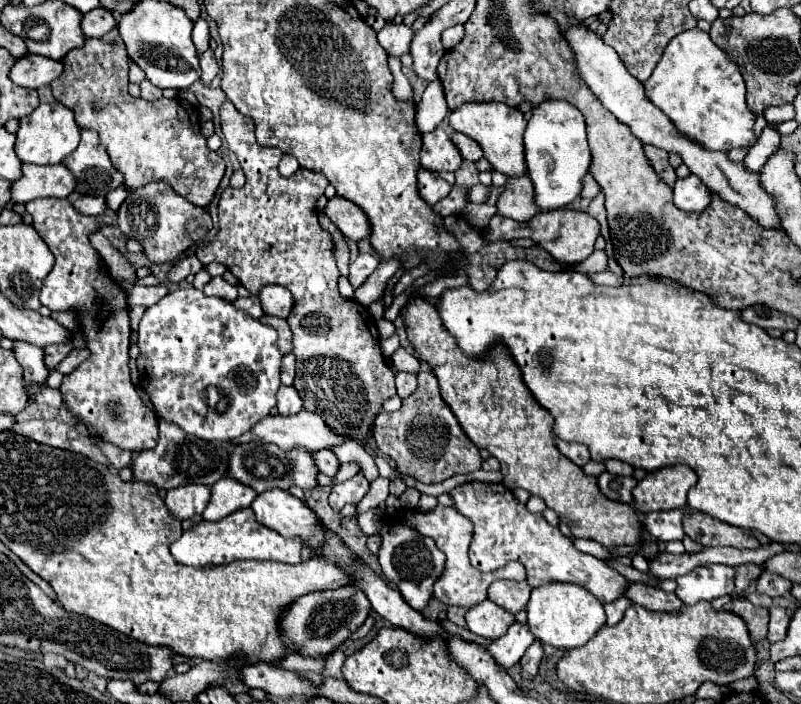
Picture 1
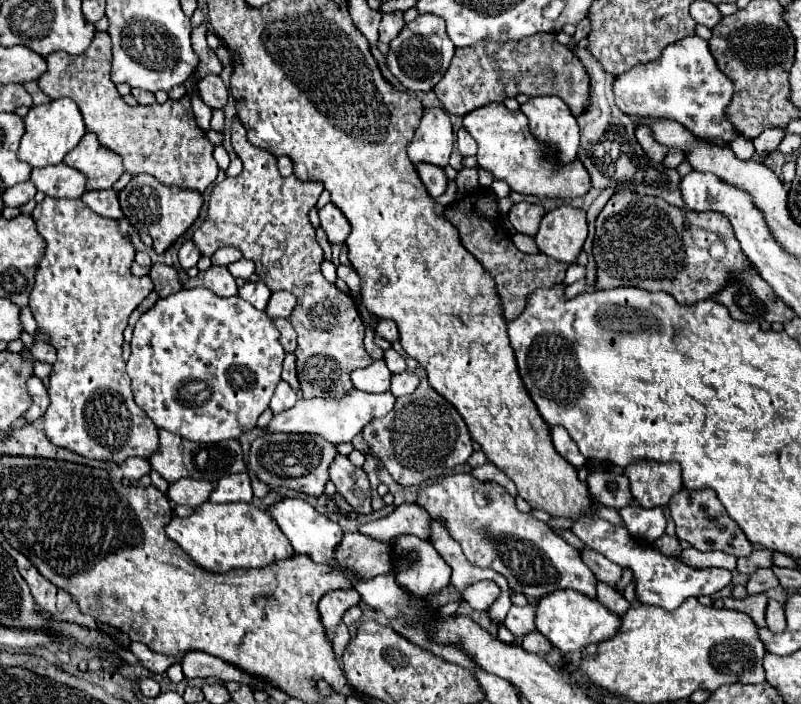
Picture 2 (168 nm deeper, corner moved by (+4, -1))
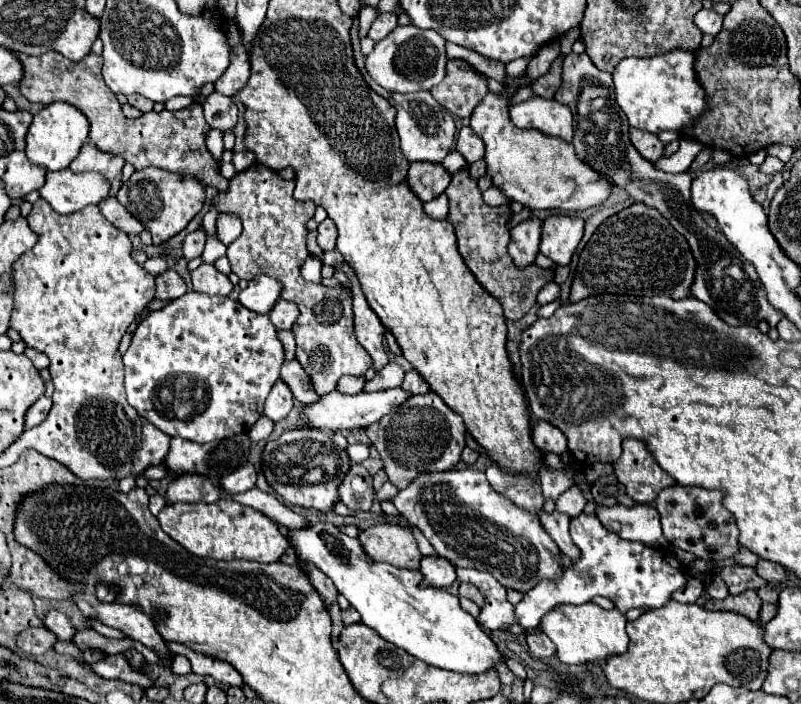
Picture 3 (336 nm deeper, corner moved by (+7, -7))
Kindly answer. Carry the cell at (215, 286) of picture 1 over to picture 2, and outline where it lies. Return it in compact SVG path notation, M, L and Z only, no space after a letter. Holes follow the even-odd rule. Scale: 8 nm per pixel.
M211 267L209 271L199 273L195 279L189 279L183 283L183 289L191 289L191 287L207 287L215 295L221 295L221 297L237 295L235 279L227 271L227 267Z

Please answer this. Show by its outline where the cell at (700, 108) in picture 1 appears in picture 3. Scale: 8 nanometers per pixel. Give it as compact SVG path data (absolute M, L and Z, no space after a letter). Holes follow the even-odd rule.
M672 51L648 59L626 57L616 65L612 71L616 103L626 113L632 127L650 133L680 131L704 113L704 89L696 79L692 57L694 53L690 51Z

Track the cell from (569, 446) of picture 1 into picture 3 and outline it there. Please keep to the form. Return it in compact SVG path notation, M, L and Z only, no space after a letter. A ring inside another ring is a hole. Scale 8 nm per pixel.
M536 421L536 425L532 427L532 441L540 451L552 451L552 453L564 453L566 449L566 437L564 433L554 427L548 421Z

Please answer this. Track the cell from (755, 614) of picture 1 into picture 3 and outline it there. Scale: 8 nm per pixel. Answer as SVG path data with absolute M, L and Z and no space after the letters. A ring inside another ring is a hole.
M744 591L740 595L728 595L726 599L720 599L720 601L714 601L714 607L716 609L724 609L724 611L734 611L734 613L740 613L752 621L758 621L758 615L760 615L760 597L756 595L756 591Z

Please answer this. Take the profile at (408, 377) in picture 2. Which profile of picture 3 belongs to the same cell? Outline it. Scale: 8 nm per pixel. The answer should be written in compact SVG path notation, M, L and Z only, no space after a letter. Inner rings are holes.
M412 369L406 373L406 377L402 381L402 389L410 391L412 395L418 395L418 393L428 393L430 385L424 381L424 377L416 369Z

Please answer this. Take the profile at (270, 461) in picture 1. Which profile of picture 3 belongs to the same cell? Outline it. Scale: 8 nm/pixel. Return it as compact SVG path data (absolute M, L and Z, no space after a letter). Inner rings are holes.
M296 427L284 431L278 439L270 439L262 453L262 469L268 485L290 505L300 505L304 509L332 511L340 501L338 485L348 473L350 457L346 449L332 441L332 435L312 427Z

